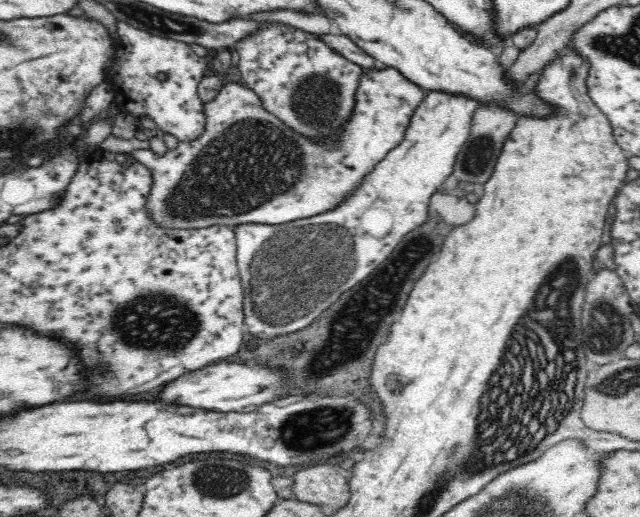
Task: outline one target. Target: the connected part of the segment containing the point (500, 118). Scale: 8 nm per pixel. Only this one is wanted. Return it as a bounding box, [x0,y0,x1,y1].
[454,107,517,184]

